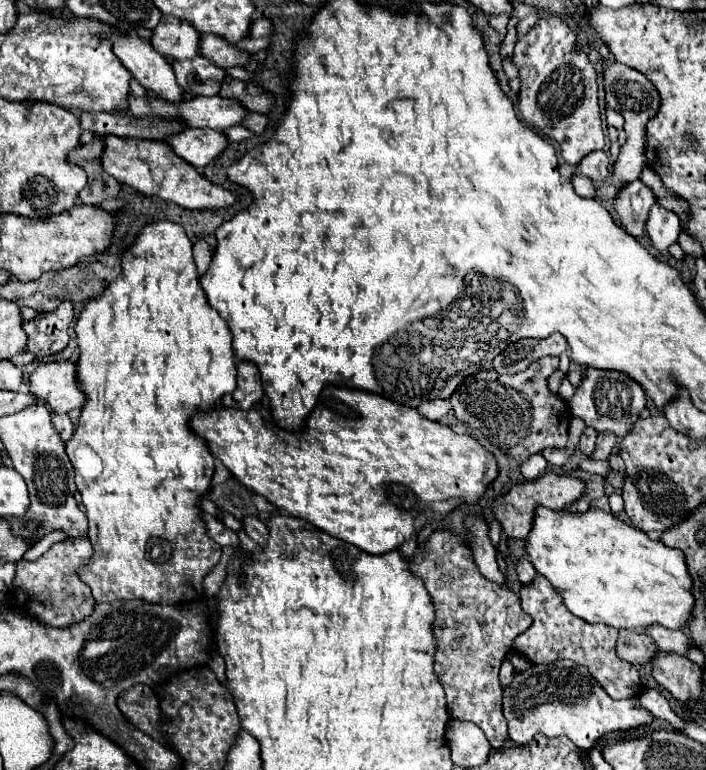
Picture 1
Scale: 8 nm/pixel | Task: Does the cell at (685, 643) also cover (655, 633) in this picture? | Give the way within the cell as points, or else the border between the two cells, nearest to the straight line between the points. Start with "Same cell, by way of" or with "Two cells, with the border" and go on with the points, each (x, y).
Same cell, by way of (671, 637)

